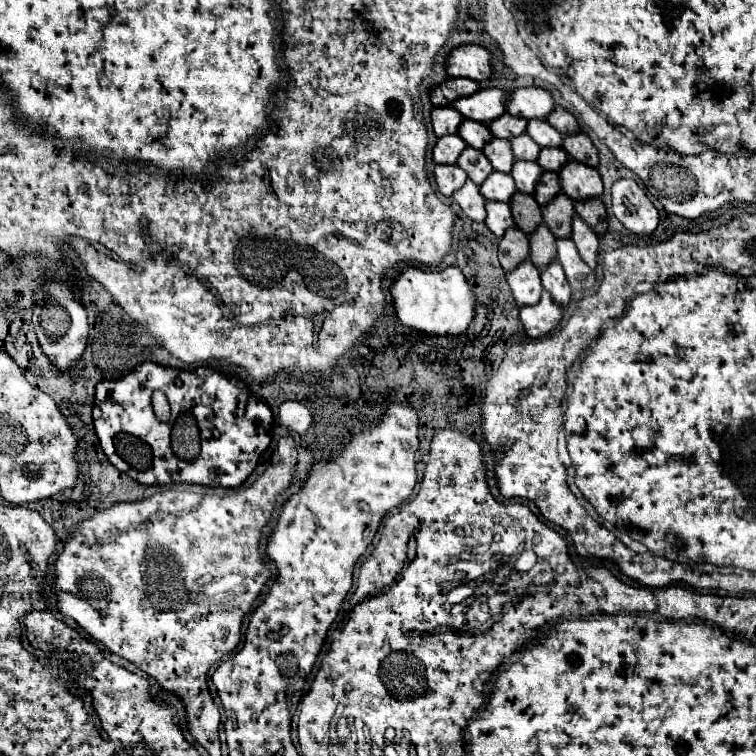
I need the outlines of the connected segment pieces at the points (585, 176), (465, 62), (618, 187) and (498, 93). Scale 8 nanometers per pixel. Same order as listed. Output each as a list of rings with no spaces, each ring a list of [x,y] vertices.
[[[569,160],[561,168],[559,178],[561,178],[563,194],[567,194],[573,202],[599,198],[603,194],[603,182],[601,182],[599,172],[581,162]]]
[[[459,46],[449,54],[447,74],[453,78],[471,78],[475,82],[489,80],[493,76],[491,52],[483,46]]]
[[[635,180],[613,184],[613,214],[633,234],[651,234],[659,226],[659,212]]]
[[[481,88],[479,92],[467,98],[455,100],[453,108],[459,110],[469,120],[489,124],[507,112],[507,102],[509,102],[509,92],[501,88]]]

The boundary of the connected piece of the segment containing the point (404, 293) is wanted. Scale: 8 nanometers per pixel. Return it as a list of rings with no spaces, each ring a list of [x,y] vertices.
[[[409,268],[401,272],[391,288],[397,316],[401,324],[411,326],[425,334],[435,336],[459,336],[465,334],[475,318],[477,298],[471,290],[467,278],[459,268],[445,268],[441,272],[429,272],[419,268]]]

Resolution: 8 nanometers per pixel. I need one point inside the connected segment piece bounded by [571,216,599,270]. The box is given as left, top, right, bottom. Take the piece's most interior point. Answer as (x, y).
(587, 243)

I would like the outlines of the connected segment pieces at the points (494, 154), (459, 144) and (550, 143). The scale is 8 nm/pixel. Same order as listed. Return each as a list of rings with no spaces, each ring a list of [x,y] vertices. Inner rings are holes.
[[[493,138],[493,140],[483,148],[483,152],[485,152],[485,156],[489,158],[489,162],[493,164],[495,170],[505,172],[505,174],[511,172],[511,166],[513,166],[513,162],[515,162],[515,156],[511,154],[511,142],[509,142],[509,140]]]
[[[449,134],[437,140],[433,148],[433,160],[435,164],[455,164],[459,154],[465,150],[465,142],[457,134]]]
[[[529,120],[527,134],[541,146],[541,148],[561,148],[563,134],[559,134],[549,122],[545,120]]]

